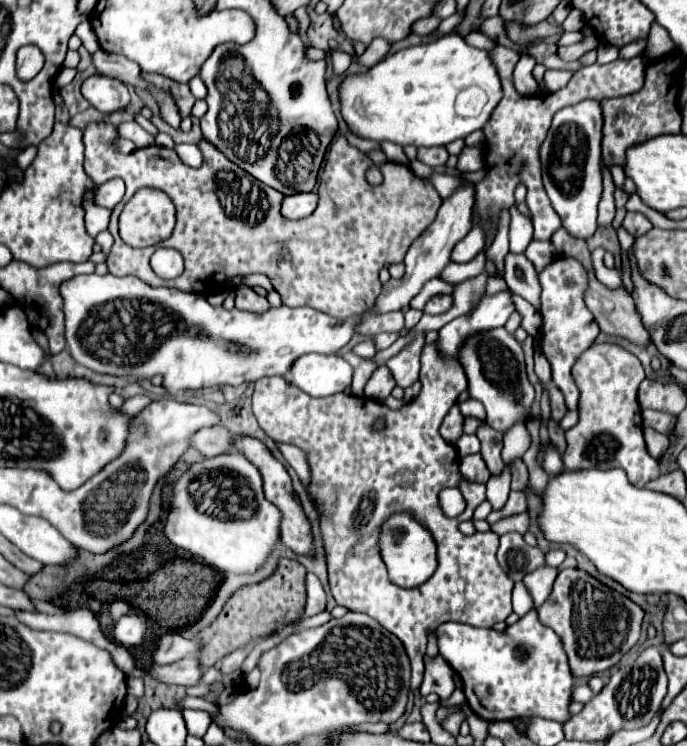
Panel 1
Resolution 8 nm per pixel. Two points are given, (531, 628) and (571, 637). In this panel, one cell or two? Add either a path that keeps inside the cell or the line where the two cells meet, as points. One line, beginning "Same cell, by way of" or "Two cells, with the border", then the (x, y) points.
Two cells, with the border (535, 609), (540, 622), (544, 626), (551, 628), (560, 637), (561, 647), (564, 647), (565, 657), (568, 659), (569, 671), (572, 671), (577, 681)

